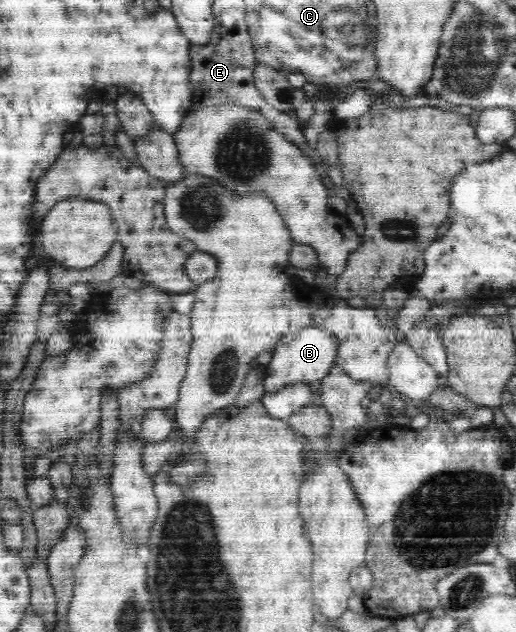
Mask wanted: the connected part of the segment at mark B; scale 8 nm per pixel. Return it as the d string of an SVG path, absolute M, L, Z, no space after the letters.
M320 327L300 328L283 334L274 347L272 358L267 364L266 376L264 377L265 394L274 394L282 386L290 384L311 384L324 378L329 370L333 368L338 345L334 335L320 330Z

